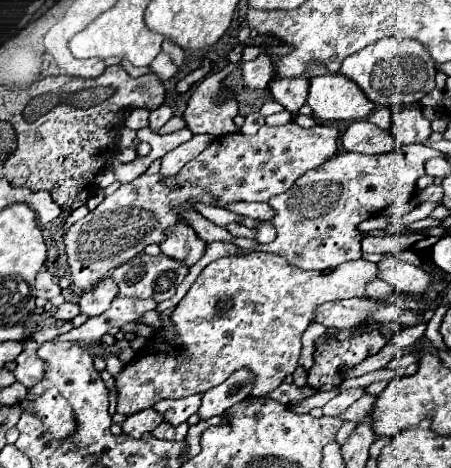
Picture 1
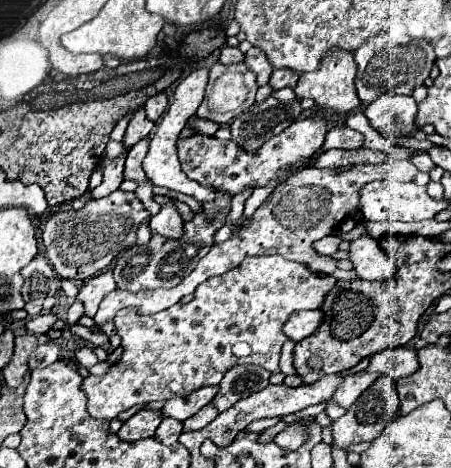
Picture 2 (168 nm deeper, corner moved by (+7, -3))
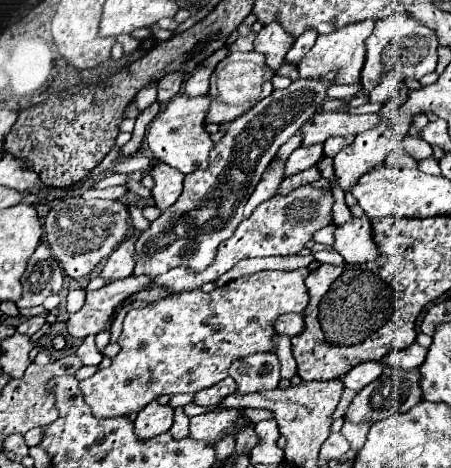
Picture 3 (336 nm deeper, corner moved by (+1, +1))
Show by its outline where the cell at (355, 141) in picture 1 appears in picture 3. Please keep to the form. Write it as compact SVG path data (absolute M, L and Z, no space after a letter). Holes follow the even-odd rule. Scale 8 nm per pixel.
M329 137L327 141L325 141L325 155L327 157L335 157L343 147L347 147L347 145L351 145L353 143L353 139L355 137Z

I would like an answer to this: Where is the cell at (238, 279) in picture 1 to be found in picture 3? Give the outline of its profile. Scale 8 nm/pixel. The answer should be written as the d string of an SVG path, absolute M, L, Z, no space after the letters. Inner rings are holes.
M309 269L259 271L229 281L227 285L217 287L211 293L193 289L177 293L169 299L155 301L151 307L133 307L123 321L123 331L119 337L119 355L107 369L99 369L93 377L79 383L85 403L93 409L95 417L129 415L133 411L141 411L151 399L157 399L161 395L197 393L199 389L207 389L223 381L227 377L227 369L235 359L259 351L273 351L273 321L283 313L303 313L309 303L309 293L305 287L307 275Z

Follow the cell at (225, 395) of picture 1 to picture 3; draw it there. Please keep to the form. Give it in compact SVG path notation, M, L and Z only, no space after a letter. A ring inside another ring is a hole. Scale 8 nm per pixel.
M255 353L233 361L229 375L237 383L239 393L255 393L261 389L275 389L281 381L281 363L275 353Z

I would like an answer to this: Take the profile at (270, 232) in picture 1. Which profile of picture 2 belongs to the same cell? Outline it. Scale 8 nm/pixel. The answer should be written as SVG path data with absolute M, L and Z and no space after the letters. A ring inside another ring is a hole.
M273 179L267 187L257 187L253 193L251 193L251 197L245 201L245 211L243 211L243 227L245 225L249 225L249 217L253 217L253 213L255 213L255 209L269 197L269 193L273 191L273 187L277 185L277 181L279 179Z

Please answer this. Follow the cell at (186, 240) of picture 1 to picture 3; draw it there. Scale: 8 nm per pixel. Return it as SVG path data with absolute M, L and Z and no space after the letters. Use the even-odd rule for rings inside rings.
M155 163L147 175L153 177L155 181L155 187L151 189L151 195L153 195L153 201L159 209L169 209L171 205L175 205L175 201L179 199L181 191L183 191L183 173L165 165L165 163Z

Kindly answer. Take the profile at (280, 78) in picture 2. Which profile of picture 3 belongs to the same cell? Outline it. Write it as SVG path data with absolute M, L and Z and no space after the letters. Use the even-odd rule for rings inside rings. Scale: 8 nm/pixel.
M307 29L307 31L303 31L303 33L295 39L295 43L293 43L291 51L287 53L285 61L297 65L297 63L303 59L303 55L315 45L315 39L317 39L317 31L315 31L315 29Z

